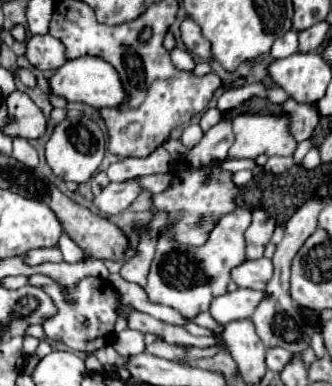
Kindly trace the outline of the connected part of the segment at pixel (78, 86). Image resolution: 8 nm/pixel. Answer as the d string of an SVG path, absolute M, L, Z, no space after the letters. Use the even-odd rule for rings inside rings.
M80 57L80 59L66 61L48 79L48 85L50 85L50 95L62 95L68 101L86 103L86 105L92 105L98 109L100 107L116 107L126 99L124 89L120 87L120 77L118 77L116 69L110 63L96 59L96 57Z

